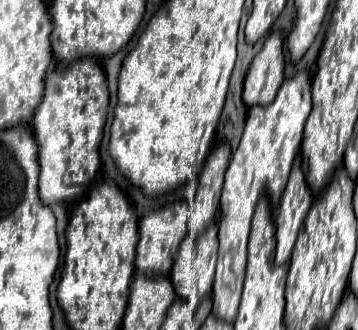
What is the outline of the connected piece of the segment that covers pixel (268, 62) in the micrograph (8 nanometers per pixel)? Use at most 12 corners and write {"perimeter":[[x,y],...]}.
{"perimeter":[[272,32],[246,74],[244,104],[270,104],[285,78]]}

